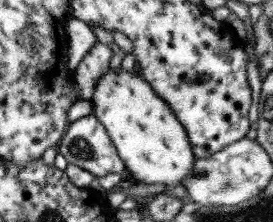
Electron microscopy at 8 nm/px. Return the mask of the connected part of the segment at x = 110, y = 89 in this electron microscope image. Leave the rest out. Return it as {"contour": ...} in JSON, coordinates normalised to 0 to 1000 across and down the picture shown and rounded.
{"contour":[[[443,302],[396,315],[355,356],[326,459],[344,495],[341,523],[352,523],[366,559],[385,572],[407,640],[429,667],[436,707],[454,725],[462,766],[491,802],[487,811],[535,829],[601,824],[615,842],[630,824],[667,829],[667,806],[703,779],[714,703],[681,586],[645,536],[637,500],[593,441],[582,441],[557,387],[516,351],[502,315],[465,324]]]}

